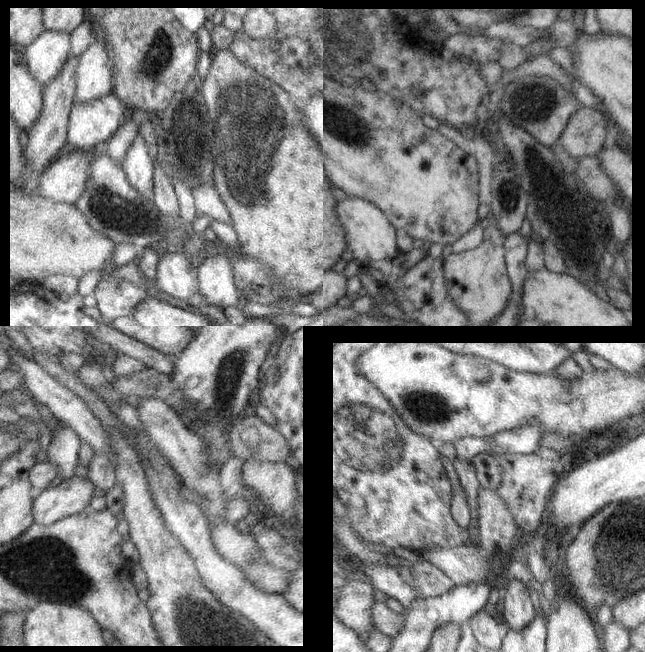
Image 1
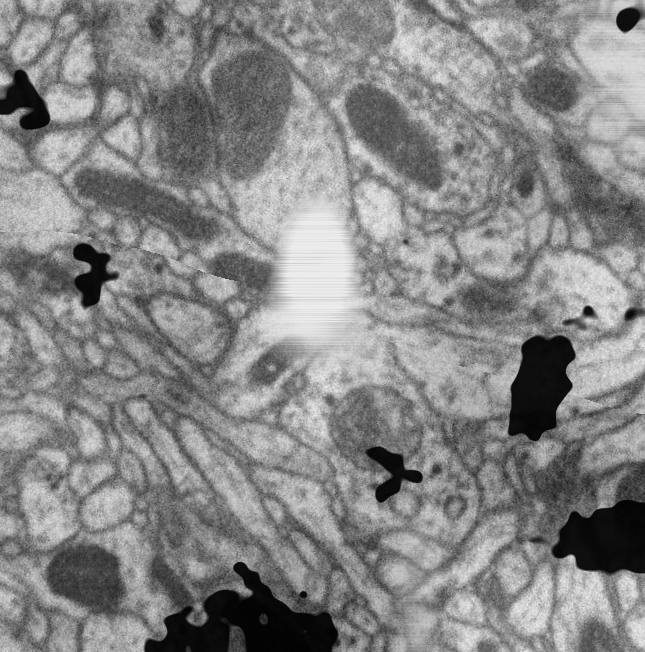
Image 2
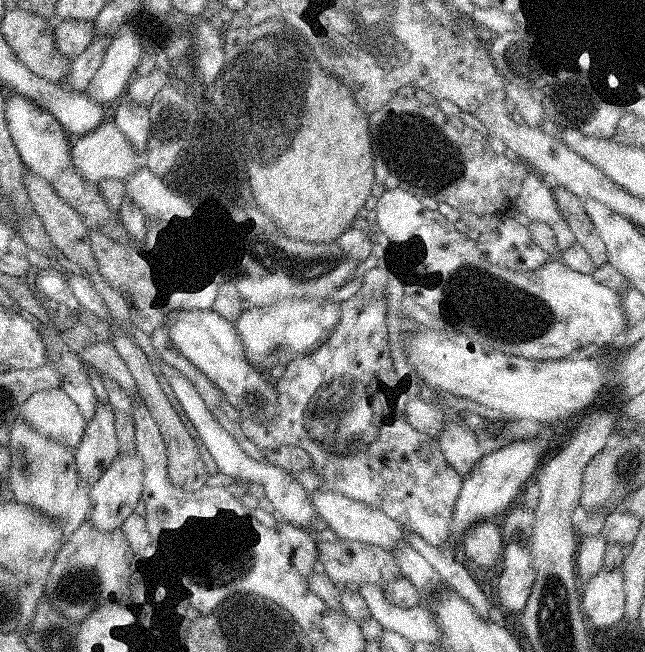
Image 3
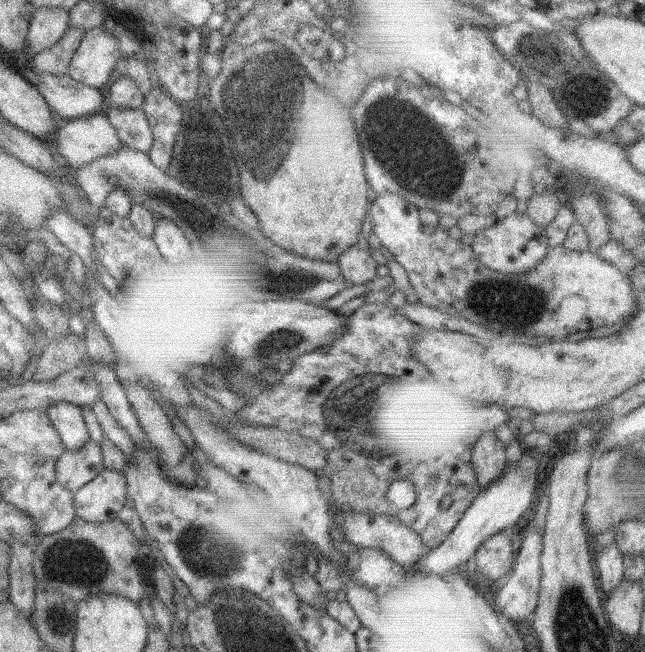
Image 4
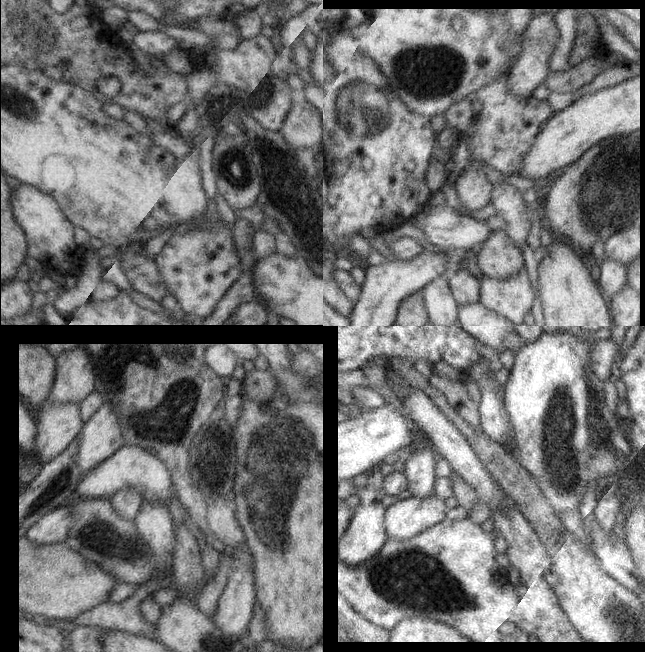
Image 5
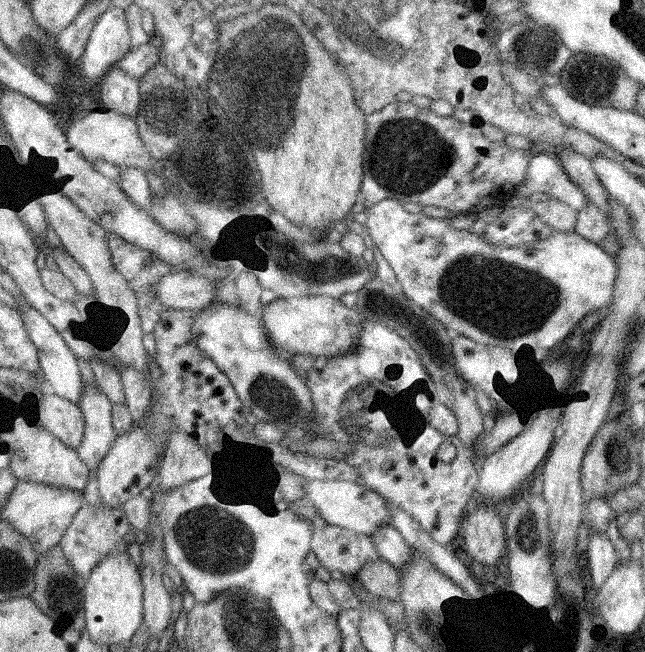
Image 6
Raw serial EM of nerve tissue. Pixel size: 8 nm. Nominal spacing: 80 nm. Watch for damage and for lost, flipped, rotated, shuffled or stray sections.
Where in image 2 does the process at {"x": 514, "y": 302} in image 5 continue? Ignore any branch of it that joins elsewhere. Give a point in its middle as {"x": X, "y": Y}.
{"x": 528, "y": 613}

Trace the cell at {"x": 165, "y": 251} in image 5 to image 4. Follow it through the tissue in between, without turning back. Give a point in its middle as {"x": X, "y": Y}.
{"x": 513, "y": 246}

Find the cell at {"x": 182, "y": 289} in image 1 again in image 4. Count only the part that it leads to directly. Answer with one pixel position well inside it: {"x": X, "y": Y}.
{"x": 168, "y": 237}

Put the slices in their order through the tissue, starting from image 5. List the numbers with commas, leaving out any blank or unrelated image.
5, 1, 2, 4, 3, 6

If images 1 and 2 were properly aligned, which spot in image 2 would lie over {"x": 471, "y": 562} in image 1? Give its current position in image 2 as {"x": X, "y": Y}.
{"x": 456, "y": 548}

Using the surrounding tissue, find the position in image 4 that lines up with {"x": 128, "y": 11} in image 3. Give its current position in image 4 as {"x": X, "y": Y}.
{"x": 113, "y": 1}

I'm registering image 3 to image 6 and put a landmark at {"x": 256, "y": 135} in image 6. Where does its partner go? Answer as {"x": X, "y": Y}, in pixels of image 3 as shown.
{"x": 254, "y": 144}

